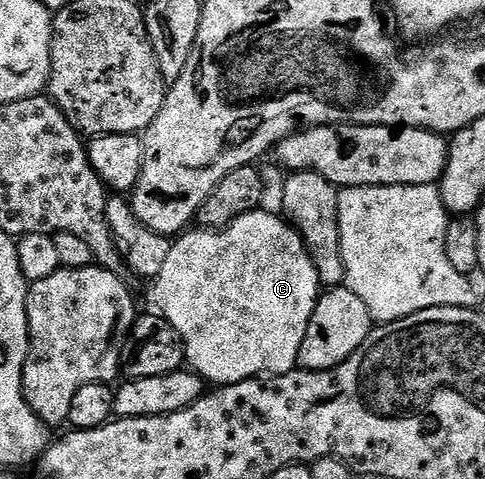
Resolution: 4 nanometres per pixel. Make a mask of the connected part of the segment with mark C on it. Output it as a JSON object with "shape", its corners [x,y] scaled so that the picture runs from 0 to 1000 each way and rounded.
{"shape":[[[526,438],[487,455],[466,476],[447,480],[386,480],[353,507],[346,522],[346,541],[340,543],[330,572],[313,589],[318,601],[318,635],[334,662],[348,672],[371,697],[384,733],[384,760],[416,787],[419,795],[441,806],[468,802],[493,802],[505,793],[530,793],[559,785],[584,785],[614,768],[614,741],[619,739],[619,714],[627,714],[627,697],[635,691],[635,672],[643,672],[643,647],[652,647],[652,630],[660,616],[660,595],[652,555],[643,547],[639,526],[623,503],[623,491],[610,482],[579,449]]]}

